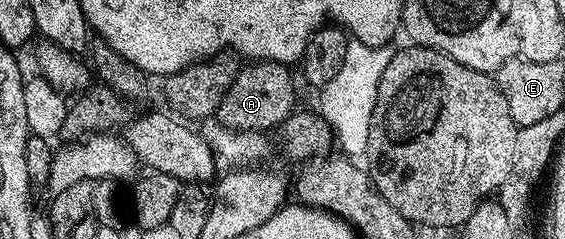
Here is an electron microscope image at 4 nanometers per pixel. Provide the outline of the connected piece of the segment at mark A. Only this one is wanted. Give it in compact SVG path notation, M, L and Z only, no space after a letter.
M256 60L242 65L225 98L221 102L217 113L217 120L222 127L231 128L234 132L266 133L266 128L278 129L288 116L292 115L295 104L295 84L291 81L292 69L286 64L278 64L272 60Z

